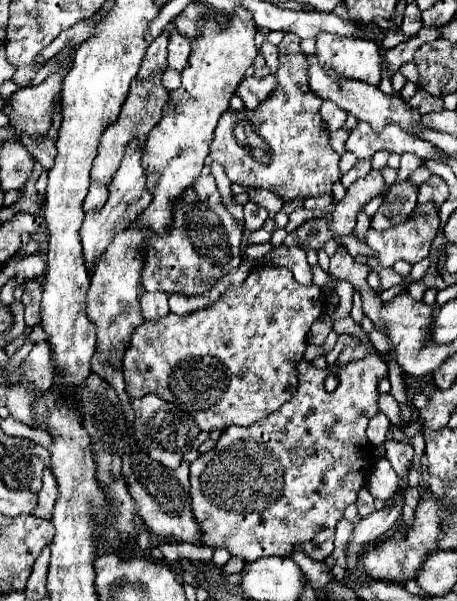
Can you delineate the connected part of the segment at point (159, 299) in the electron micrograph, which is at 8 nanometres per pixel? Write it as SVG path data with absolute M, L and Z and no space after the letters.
M146 292L140 304L142 304L142 316L146 320L158 320L170 312L168 294L162 294L162 292Z

